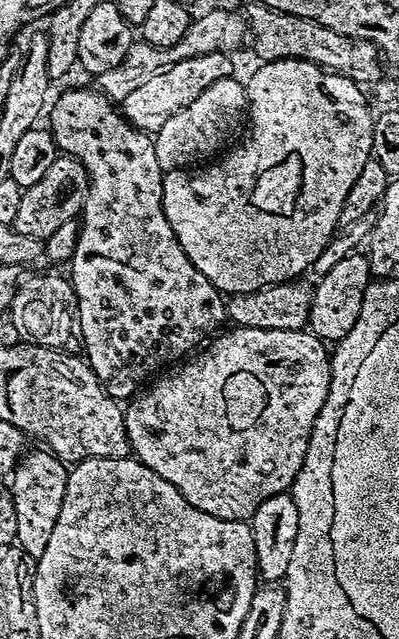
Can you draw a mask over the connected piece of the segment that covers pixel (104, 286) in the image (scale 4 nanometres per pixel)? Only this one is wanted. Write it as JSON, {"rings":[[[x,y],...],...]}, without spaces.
{"rings":[[[90,87],[90,89],[70,89],[59,99],[58,129],[55,128],[53,134],[54,141],[58,144],[59,150],[63,154],[74,157],[80,163],[84,163],[86,173],[90,177],[88,195],[86,196],[86,201],[82,204],[80,214],[78,242],[74,248],[74,255],[68,262],[68,268],[70,268],[68,280],[74,286],[74,294],[78,300],[78,318],[80,319],[80,327],[82,328],[84,360],[90,365],[90,370],[96,375],[96,379],[100,379],[104,391],[108,391],[110,397],[122,403],[127,399],[133,398],[159,371],[181,362],[187,355],[193,354],[215,332],[213,329],[221,321],[225,322],[227,320],[226,301],[224,300],[223,294],[218,292],[218,288],[190,262],[188,255],[184,255],[184,247],[180,247],[180,243],[176,239],[176,235],[164,215],[164,207],[162,206],[163,172],[160,163],[156,160],[156,147],[154,146],[154,138],[151,134],[143,133],[131,121],[127,121],[122,116],[119,106],[111,101],[110,98],[99,93],[97,88],[94,87]]]}

